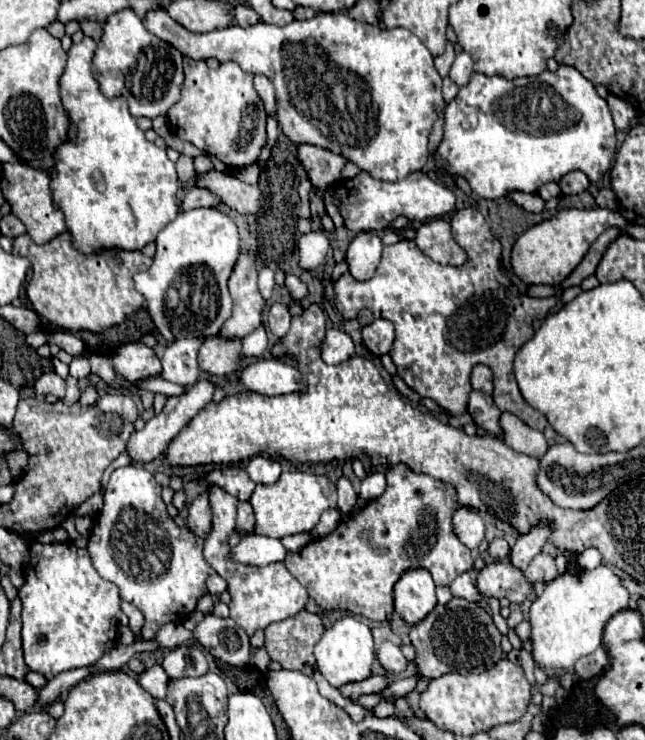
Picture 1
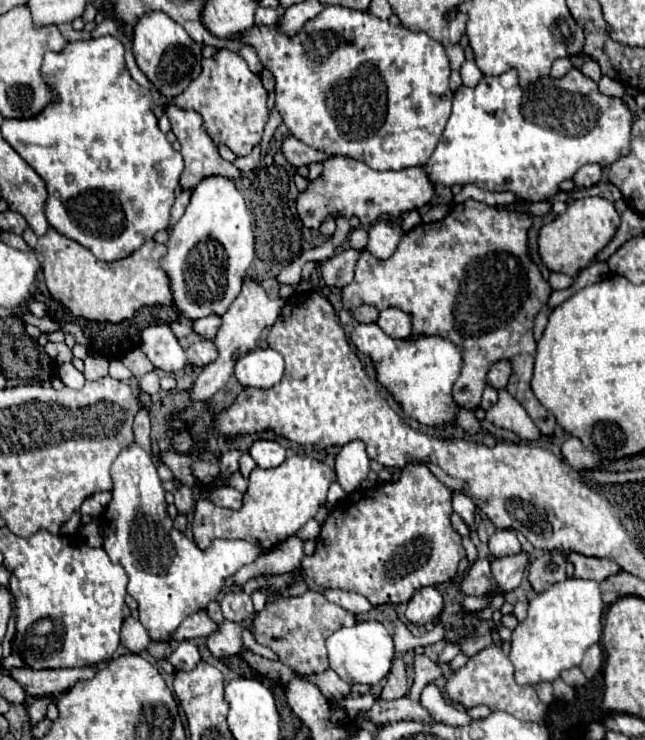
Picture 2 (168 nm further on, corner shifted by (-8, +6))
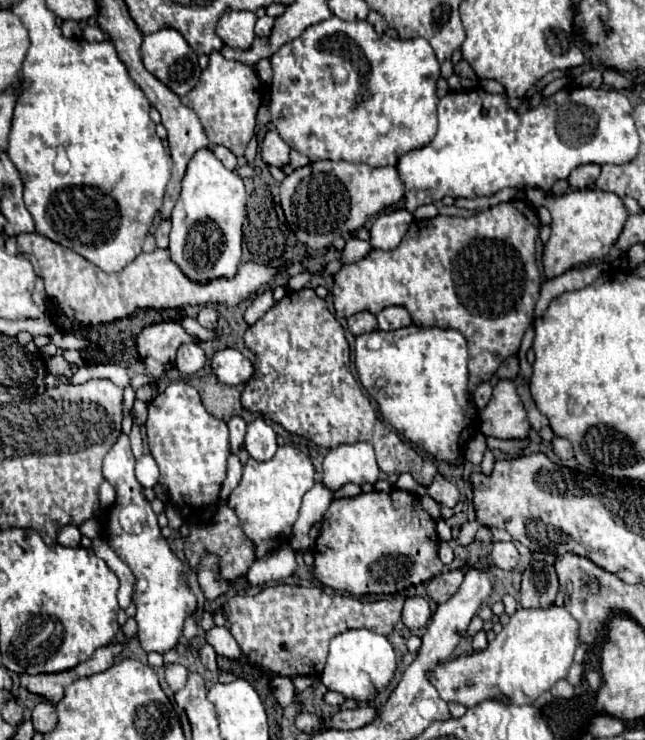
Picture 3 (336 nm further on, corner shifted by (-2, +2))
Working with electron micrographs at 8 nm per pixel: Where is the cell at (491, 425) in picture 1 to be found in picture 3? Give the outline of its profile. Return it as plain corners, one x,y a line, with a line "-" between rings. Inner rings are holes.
480,382
478,388
474,390
474,404
476,404
476,408
482,410
482,408
488,404
490,396
492,396
492,386
490,386
490,382

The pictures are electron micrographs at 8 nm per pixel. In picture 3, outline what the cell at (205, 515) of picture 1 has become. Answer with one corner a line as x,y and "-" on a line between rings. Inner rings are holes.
232,416
228,420
230,428
230,452
236,454
238,448
244,444
244,434
246,434
246,422
240,416

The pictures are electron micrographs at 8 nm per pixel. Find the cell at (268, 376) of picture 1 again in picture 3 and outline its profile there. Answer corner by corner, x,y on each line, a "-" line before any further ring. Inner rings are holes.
234,348
214,352
214,356
210,358
210,366
216,378
228,386
242,384
254,374
254,364

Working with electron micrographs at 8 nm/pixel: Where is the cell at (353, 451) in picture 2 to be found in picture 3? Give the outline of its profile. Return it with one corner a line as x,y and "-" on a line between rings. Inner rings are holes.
368,442
338,446
324,458
324,484
330,490
338,490
348,482
374,484
378,476
380,468
376,464
374,448

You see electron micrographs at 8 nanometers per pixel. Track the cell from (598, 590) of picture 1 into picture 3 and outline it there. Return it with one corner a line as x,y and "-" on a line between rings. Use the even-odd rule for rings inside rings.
550,606
546,610
518,608
484,650
474,650
438,664
432,672
432,684
442,700
466,708
488,698
504,698
518,706
534,704
542,692
550,690
560,678
566,678
576,650
576,628
578,622
564,606

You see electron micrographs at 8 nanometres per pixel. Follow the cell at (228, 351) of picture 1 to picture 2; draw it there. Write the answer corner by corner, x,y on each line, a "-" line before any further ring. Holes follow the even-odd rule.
198,340
188,348
188,358
194,366
206,366
218,358
216,344
212,340

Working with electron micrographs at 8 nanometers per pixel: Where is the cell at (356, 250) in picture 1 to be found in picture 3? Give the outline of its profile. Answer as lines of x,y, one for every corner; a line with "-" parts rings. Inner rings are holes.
406,208
382,212
372,222
372,228
370,228
370,234
372,234
370,244
372,244
372,248
392,250
394,246
398,246
398,242
404,238
404,234
406,234
412,220
414,220
414,216

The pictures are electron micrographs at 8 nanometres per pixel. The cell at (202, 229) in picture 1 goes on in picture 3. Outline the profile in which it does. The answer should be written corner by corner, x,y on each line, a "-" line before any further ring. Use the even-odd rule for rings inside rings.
202,148
192,156
182,180
182,194
172,210
168,248
172,260
188,278
206,282
220,276
232,278
238,272
246,200
248,194
242,178
238,172
224,168
224,164
214,156
212,148

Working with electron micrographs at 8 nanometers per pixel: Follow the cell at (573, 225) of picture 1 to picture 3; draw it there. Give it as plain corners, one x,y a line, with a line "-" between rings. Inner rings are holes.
526,188
524,194
530,202
540,202
546,206
552,217
550,240
544,246
544,274
548,280
574,266
602,260
616,244
628,218
622,198
614,192
578,190
562,196
552,196
538,188

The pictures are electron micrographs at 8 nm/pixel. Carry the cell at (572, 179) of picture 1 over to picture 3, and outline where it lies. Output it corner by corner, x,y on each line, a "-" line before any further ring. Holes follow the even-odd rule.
584,164
584,166
578,166
576,170
572,170
572,174
568,176
568,182
574,190
586,190
586,188
594,186
598,176
600,176
598,164

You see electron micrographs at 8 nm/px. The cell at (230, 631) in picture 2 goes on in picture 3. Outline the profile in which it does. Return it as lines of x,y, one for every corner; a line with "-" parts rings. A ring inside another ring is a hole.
204,644
202,650
200,650
200,660
202,664
210,670
210,672
218,672
218,666
216,666
216,652
210,644

